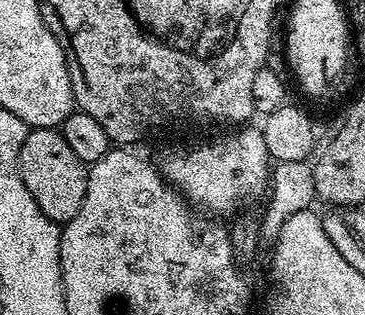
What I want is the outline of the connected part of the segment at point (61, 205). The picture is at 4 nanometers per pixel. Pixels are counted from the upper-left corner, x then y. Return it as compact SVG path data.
M58 128L31 129L25 143L21 143L19 174L25 187L29 187L33 199L37 199L41 211L45 211L49 219L66 223L73 219L73 215L77 215L85 199L87 171L88 166L77 159L77 155L73 155L73 150L69 148L69 143L65 143Z

